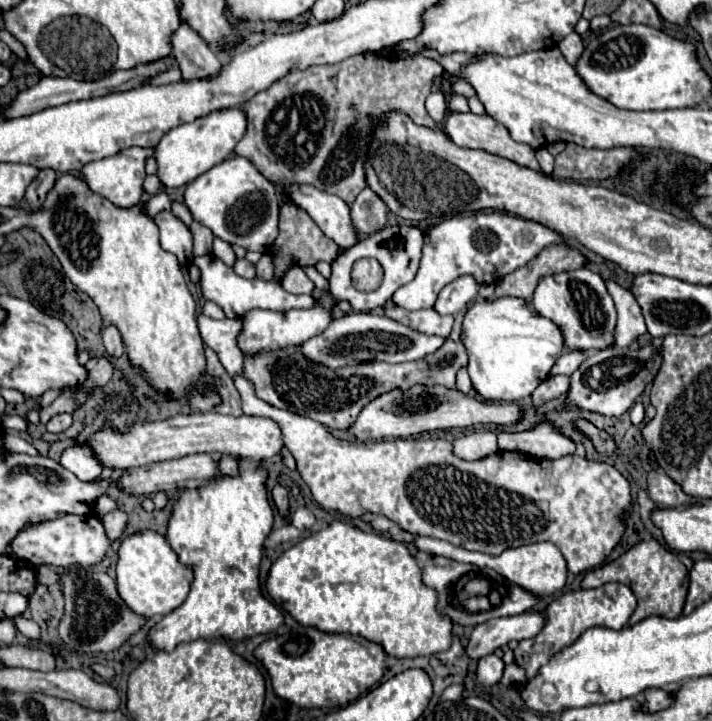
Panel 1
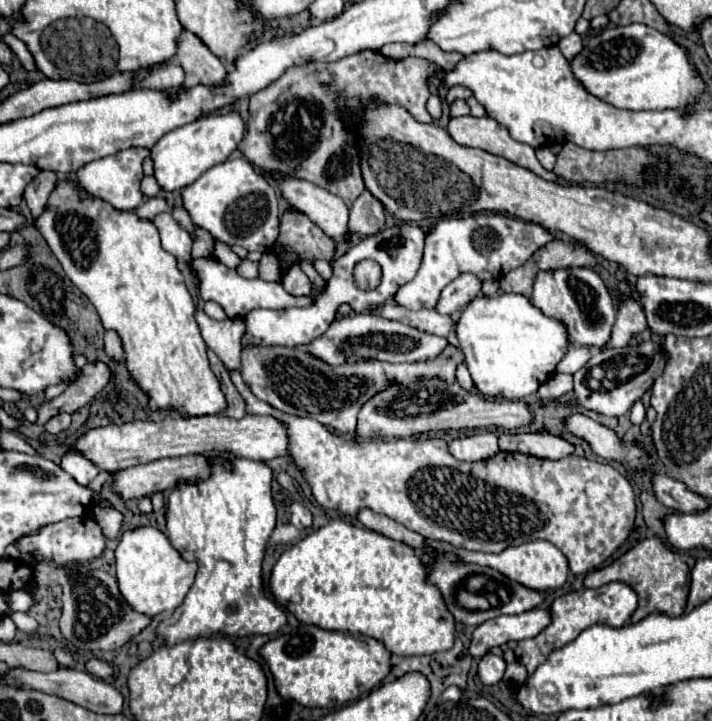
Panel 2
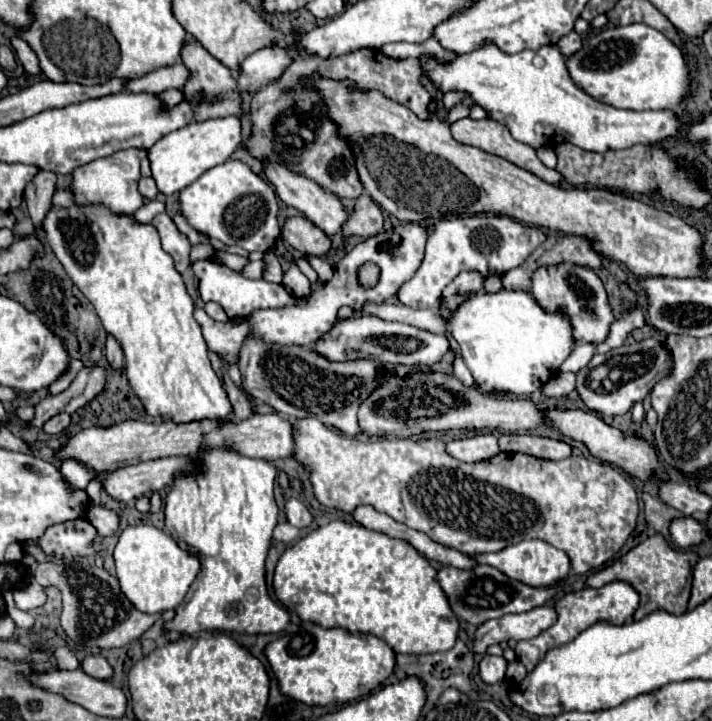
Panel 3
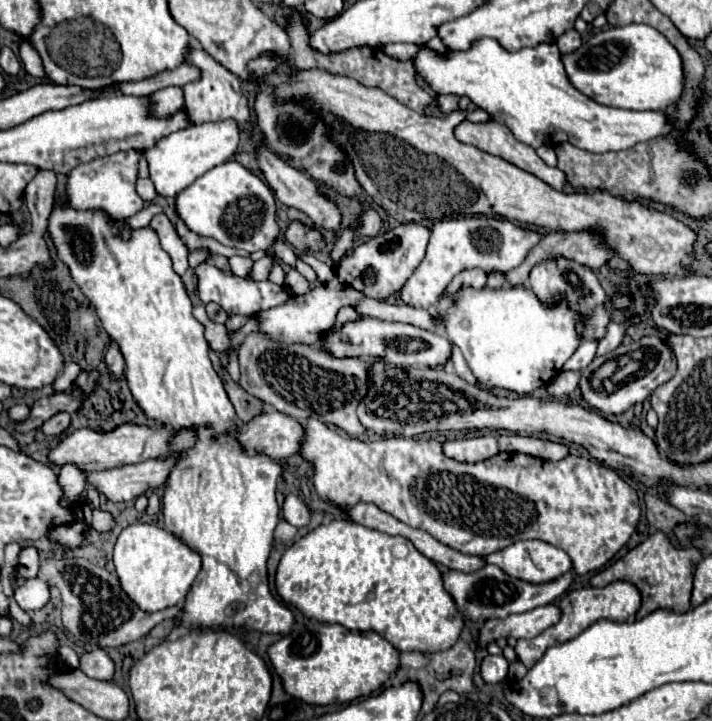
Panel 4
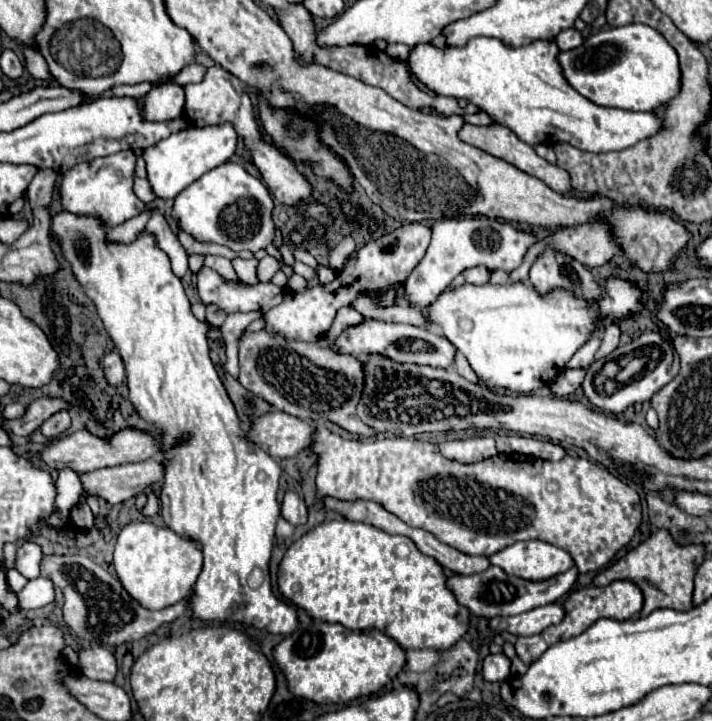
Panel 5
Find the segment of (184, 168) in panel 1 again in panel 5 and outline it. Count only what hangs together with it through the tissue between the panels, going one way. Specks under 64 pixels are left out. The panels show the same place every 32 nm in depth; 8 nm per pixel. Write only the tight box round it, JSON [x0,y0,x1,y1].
[142,122,238,198]

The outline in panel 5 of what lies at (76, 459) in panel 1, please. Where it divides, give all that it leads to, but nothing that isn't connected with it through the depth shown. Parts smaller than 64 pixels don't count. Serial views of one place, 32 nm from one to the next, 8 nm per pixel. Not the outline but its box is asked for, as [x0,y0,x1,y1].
[48,468,84,530]

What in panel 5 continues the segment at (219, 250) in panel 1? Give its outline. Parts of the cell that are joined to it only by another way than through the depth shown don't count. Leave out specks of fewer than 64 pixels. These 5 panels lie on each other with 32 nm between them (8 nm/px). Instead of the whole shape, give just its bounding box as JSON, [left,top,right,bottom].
[232,258,258,284]

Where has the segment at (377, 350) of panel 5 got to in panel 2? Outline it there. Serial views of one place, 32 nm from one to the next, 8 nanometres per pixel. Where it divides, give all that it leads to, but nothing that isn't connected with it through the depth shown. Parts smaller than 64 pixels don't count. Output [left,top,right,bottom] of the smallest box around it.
[306,312,448,366]

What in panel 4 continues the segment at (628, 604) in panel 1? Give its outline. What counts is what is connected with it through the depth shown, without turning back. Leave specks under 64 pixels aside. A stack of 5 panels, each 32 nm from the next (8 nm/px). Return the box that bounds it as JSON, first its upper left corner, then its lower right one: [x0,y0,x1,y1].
[516,582,640,668]

